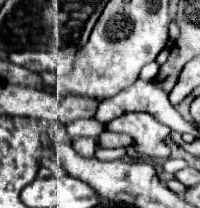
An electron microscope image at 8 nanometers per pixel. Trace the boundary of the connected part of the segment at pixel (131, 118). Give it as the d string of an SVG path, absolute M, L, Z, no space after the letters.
M126 113L106 125L108 131L122 131L136 139L136 149L142 155L154 157L154 159L166 159L168 147L164 145L164 125L160 125L154 117L148 113Z

